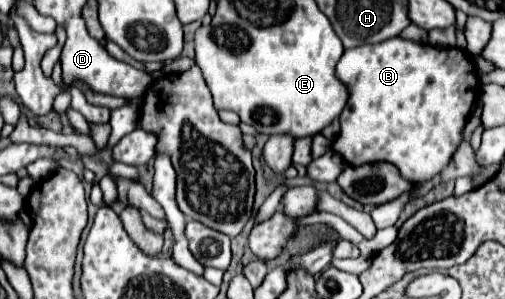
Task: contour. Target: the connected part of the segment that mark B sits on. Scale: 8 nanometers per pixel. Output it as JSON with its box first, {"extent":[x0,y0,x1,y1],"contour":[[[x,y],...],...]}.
{"extent":[332,36,480,184],"contour":[[[398,36],[390,38],[388,42],[380,42],[376,46],[358,46],[356,50],[344,50],[344,54],[336,66],[336,78],[340,78],[340,82],[344,82],[344,86],[348,86],[348,106],[344,106],[344,110],[340,114],[340,134],[332,142],[332,150],[336,150],[352,166],[360,166],[360,164],[368,164],[368,162],[392,162],[400,170],[400,176],[412,184],[428,182],[446,168],[446,164],[450,162],[452,154],[456,152],[456,148],[460,144],[460,132],[462,132],[462,128],[464,128],[464,124],[472,112],[472,104],[480,96],[480,84],[478,84],[476,68],[464,50],[460,50],[460,48],[436,48],[430,44],[416,44],[410,40],[402,40]]]}

